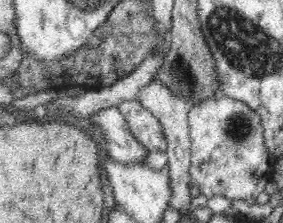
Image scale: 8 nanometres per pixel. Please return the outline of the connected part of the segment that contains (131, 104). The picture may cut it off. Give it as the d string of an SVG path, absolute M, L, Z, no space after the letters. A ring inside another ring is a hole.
M138 99L124 100L118 104L118 111L124 115L134 138L148 151L165 152L167 142L160 121L146 110Z

